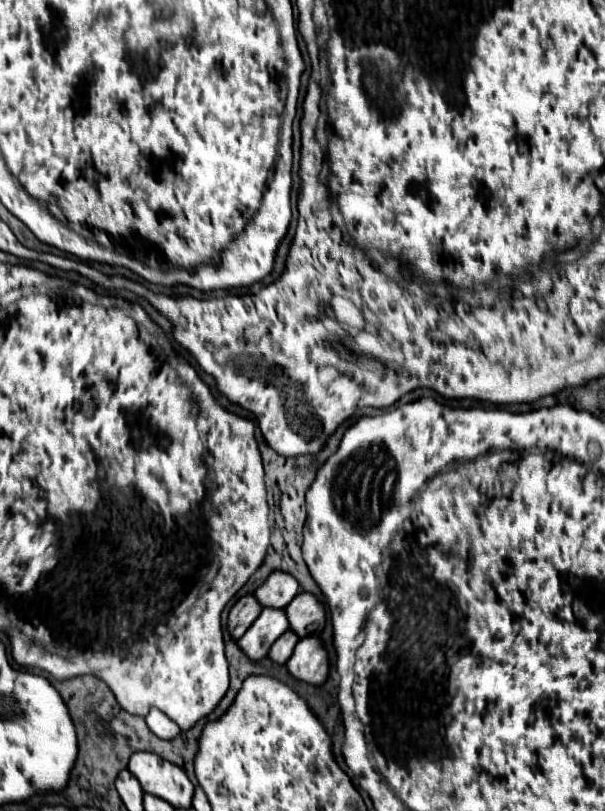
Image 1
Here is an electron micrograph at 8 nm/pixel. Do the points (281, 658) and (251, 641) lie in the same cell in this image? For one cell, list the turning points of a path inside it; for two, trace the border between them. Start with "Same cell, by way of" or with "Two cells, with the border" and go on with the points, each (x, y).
Two cells, with the border (267, 657), (274, 642), (284, 632), (289, 631)

